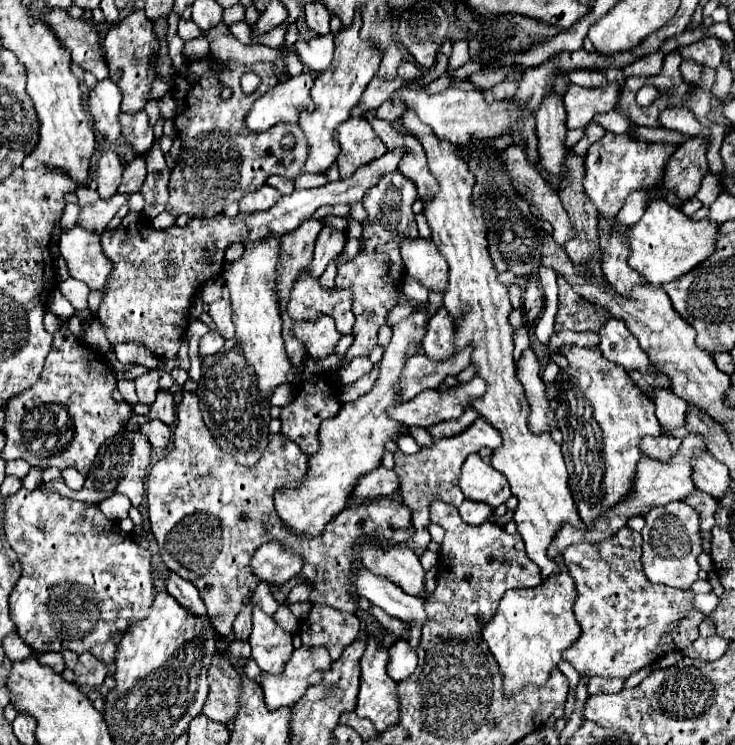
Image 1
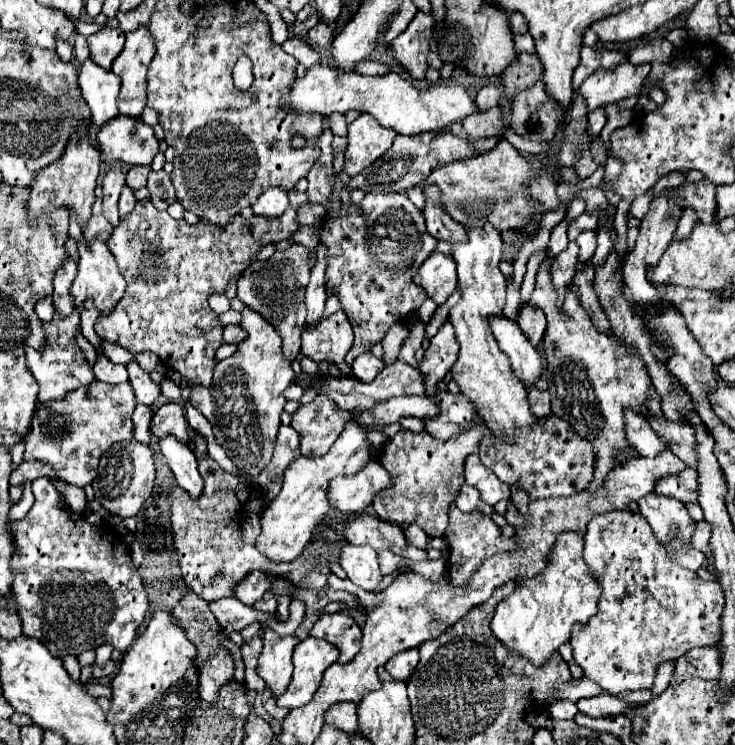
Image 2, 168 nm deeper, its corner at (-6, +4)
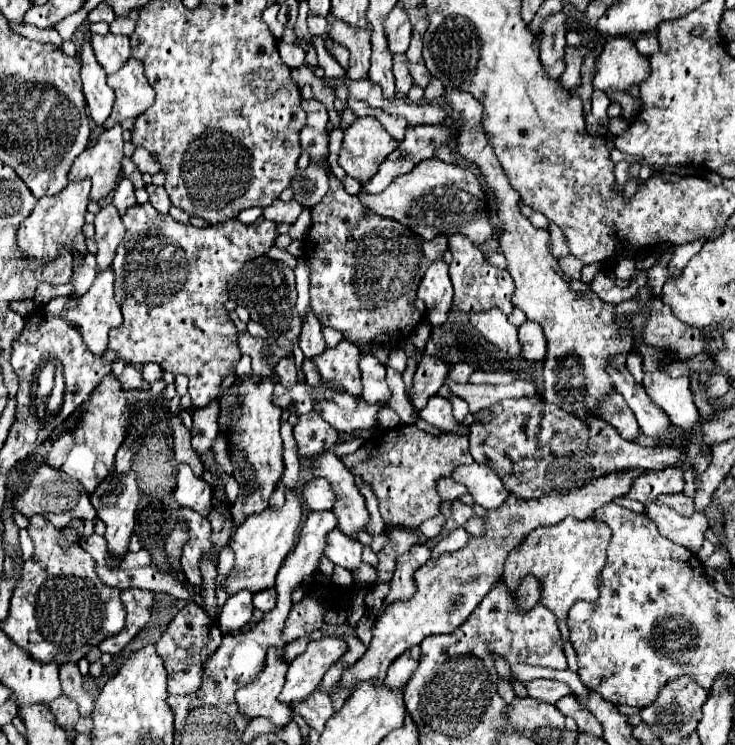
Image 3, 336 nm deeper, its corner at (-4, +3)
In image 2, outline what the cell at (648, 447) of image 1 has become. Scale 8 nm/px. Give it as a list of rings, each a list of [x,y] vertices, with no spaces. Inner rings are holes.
[[[625,413],[625,423],[629,433],[629,443],[637,449],[639,455],[657,457],[657,453],[667,449],[667,443],[657,435],[657,431],[645,417],[637,413]]]

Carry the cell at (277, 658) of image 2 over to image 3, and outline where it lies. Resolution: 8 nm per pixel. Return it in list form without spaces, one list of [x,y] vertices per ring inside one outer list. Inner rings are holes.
[[[271,650],[259,676],[235,694],[239,714],[247,720],[263,716],[269,718],[277,728],[285,728],[293,716],[291,708],[277,700],[285,684],[285,672],[287,664],[275,654],[275,650]]]

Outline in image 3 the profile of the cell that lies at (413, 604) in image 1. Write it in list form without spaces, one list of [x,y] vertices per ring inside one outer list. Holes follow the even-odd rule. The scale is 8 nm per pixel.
[[[335,528],[327,534],[325,556],[337,566],[343,566],[347,570],[359,568],[361,566],[361,550],[363,550],[363,544],[357,540],[351,540],[339,528]]]

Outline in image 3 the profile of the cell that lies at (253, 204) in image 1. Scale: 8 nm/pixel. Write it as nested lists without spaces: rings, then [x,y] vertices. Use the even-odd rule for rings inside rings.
[[[275,200],[271,206],[267,206],[263,210],[263,216],[271,222],[285,222],[285,224],[293,224],[299,214],[303,212],[303,206],[299,206],[295,200],[289,200],[289,202],[281,202],[281,200]]]

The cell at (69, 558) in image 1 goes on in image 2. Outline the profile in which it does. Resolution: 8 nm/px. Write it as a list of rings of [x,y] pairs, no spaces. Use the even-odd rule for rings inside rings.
[[[47,477],[33,481],[35,503],[31,511],[21,519],[13,521],[13,597],[17,601],[17,611],[23,621],[23,635],[41,641],[53,657],[79,655],[87,649],[97,649],[103,643],[113,645],[117,651],[125,653],[135,641],[139,627],[145,621],[151,603],[147,599],[139,567],[135,567],[129,551],[129,543],[117,539],[111,533],[103,533],[101,527],[87,521],[87,517],[73,513],[61,499],[59,491]]]

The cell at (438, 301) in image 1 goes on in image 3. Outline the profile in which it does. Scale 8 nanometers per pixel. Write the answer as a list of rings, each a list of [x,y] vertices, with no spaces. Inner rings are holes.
[[[395,348],[389,352],[389,362],[387,362],[393,370],[403,372],[407,368],[407,354],[401,348]]]

